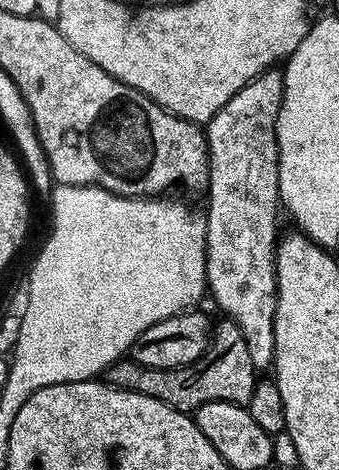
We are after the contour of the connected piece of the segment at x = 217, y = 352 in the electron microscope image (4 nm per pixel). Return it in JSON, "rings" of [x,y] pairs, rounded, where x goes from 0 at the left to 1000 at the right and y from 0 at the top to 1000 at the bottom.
{"rings":[[[667,679],[649,681],[649,685],[649,691],[643,685],[631,694],[622,732],[569,774],[519,785],[454,785],[451,781],[428,781],[401,768],[366,764],[342,768],[324,785],[313,787],[313,809],[342,828],[378,828],[395,836],[440,840],[451,849],[475,849],[499,866],[531,870],[555,883],[572,881],[575,872],[605,857],[628,857],[631,853],[673,853],[690,862],[726,866],[737,857],[737,843],[746,840],[758,813],[758,789],[746,781],[743,760],[735,757],[735,738],[723,732],[723,713],[711,713],[711,696],[699,696],[699,687]]]}

